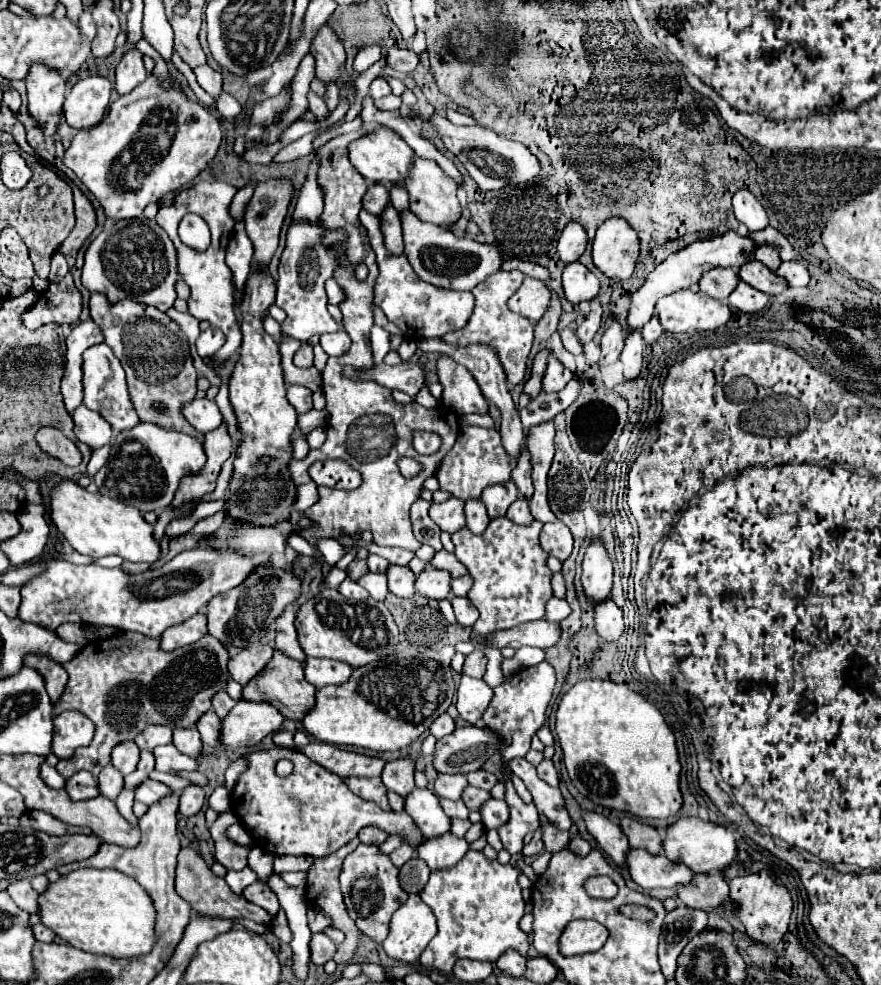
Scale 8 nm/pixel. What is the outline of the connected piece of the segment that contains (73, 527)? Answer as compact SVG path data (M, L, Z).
M60 480L52 488L50 520L60 536L80 554L92 558L118 554L128 562L156 562L160 558L160 544L154 542L152 526L142 518L140 510L102 494L90 494L74 480Z

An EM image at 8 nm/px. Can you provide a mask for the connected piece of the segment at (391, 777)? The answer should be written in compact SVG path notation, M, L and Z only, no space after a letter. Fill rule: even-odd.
M408 758L388 762L382 770L382 782L388 790L406 798L416 788L414 786L414 762Z

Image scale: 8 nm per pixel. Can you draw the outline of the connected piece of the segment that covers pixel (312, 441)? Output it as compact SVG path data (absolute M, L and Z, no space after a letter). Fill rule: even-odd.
M318 426L318 428L312 430L310 434L306 434L306 442L310 444L311 449L320 448L324 440L326 440L326 430L324 430L324 426Z

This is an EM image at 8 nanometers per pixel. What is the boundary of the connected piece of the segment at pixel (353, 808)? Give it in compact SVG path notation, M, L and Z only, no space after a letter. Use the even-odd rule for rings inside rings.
M278 746L272 750L256 748L242 758L248 760L248 768L240 774L238 784L232 790L232 812L248 828L256 844L270 854L298 852L298 856L326 856L356 838L364 826L376 826L388 836L398 834L414 850L424 842L424 836L406 812L396 814L382 810L374 806L374 802L354 796L342 778L330 774L316 762L310 762L300 750ZM282 758L288 758L294 764L294 772L288 778L280 778L274 770L276 762Z

